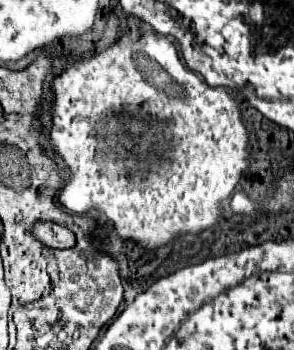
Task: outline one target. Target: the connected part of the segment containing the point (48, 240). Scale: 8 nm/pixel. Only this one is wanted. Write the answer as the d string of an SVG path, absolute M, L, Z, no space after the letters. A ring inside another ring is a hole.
M40 222L40 242L44 242L50 248L72 248L74 234L60 224Z

